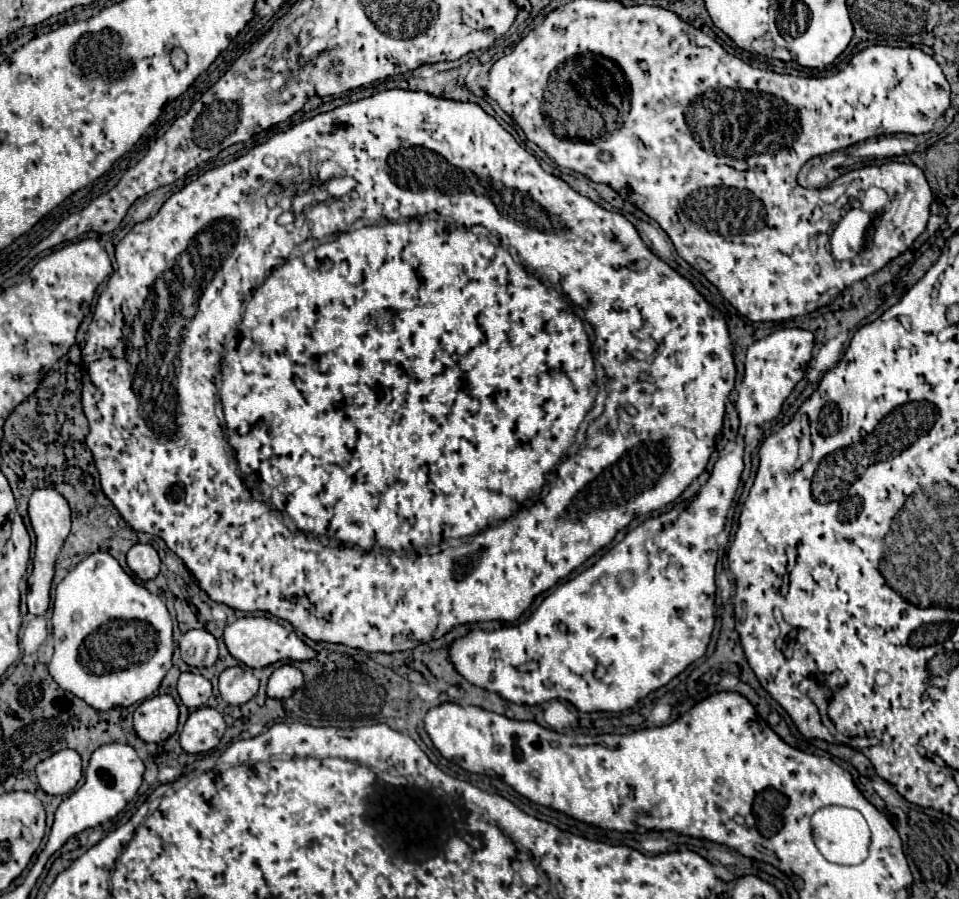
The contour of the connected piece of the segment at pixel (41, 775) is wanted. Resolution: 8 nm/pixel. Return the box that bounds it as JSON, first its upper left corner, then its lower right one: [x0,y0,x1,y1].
[36,750,82,794]

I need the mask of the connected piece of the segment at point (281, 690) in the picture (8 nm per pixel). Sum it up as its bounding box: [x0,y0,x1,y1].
[266,664,304,698]

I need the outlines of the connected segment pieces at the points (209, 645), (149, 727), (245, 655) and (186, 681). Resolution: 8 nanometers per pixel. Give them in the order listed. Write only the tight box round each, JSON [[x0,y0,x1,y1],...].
[[178,630,218,668],[134,696,178,742],[224,616,316,668],[178,672,212,708]]

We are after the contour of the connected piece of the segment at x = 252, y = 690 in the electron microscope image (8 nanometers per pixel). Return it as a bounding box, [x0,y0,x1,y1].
[218,666,258,704]

